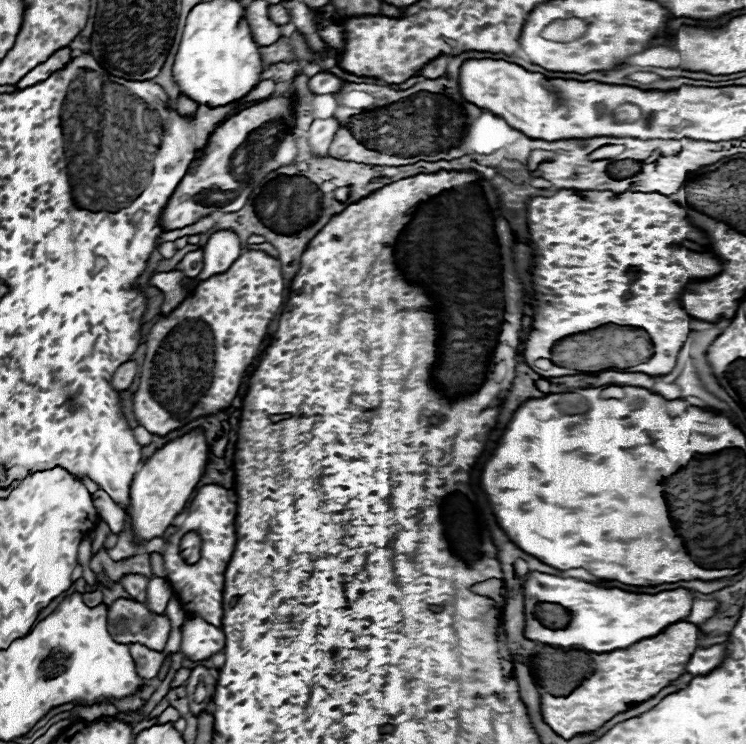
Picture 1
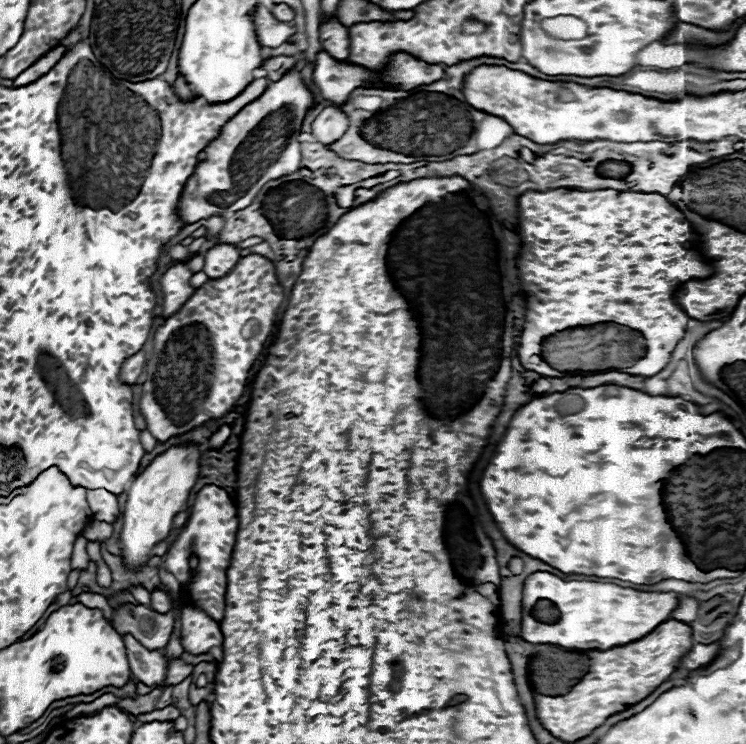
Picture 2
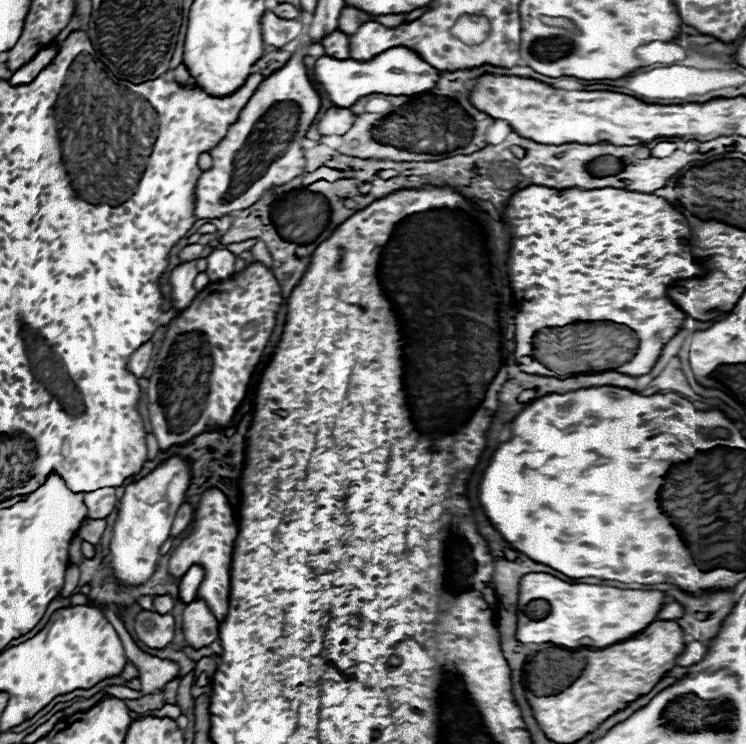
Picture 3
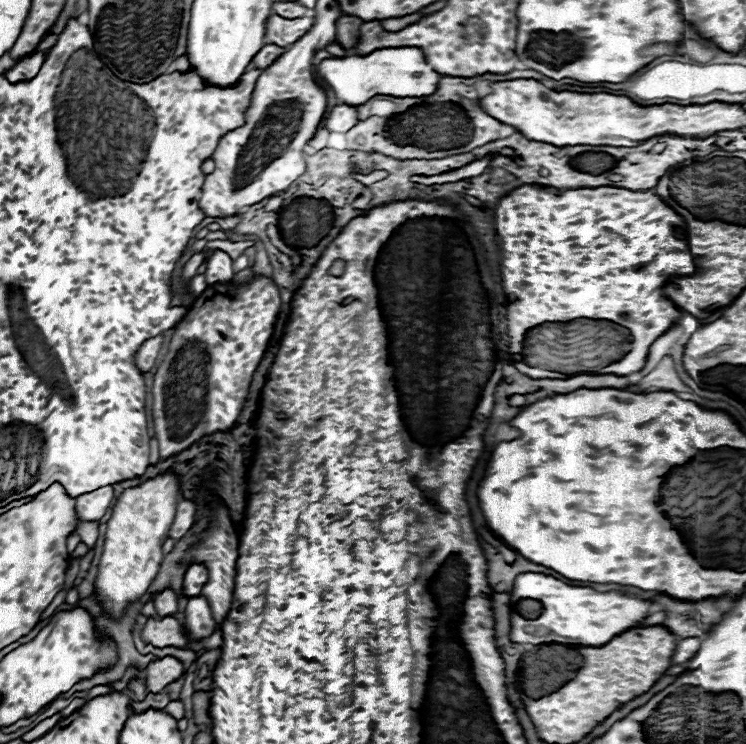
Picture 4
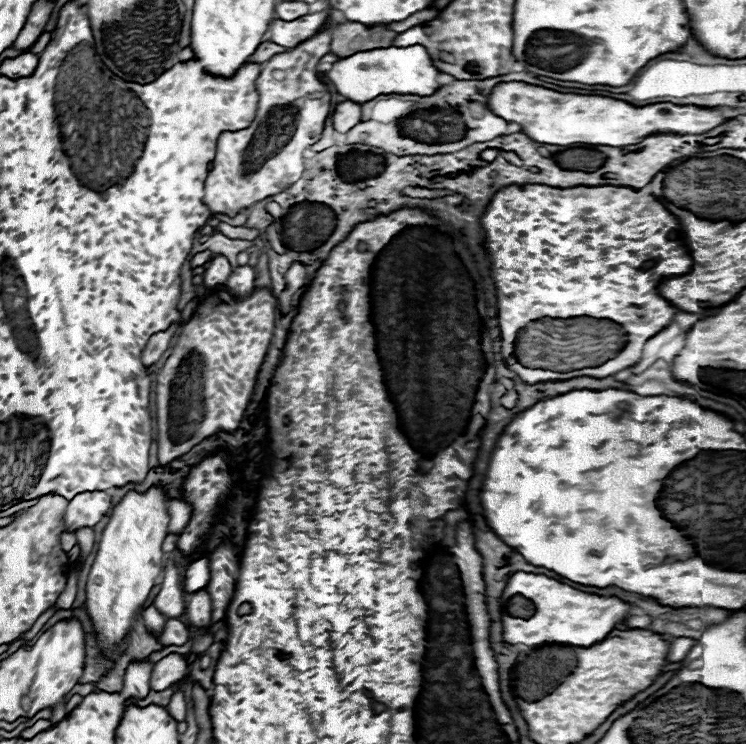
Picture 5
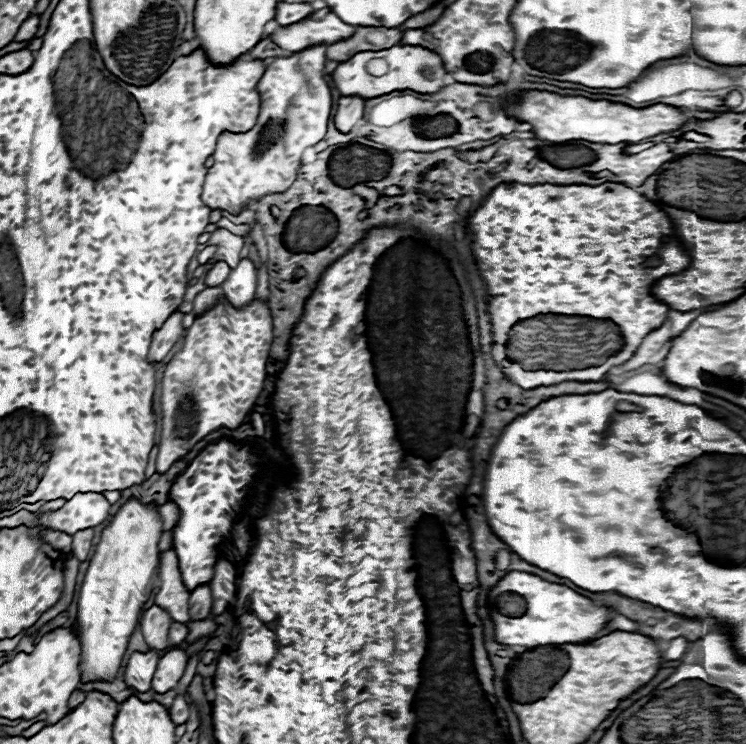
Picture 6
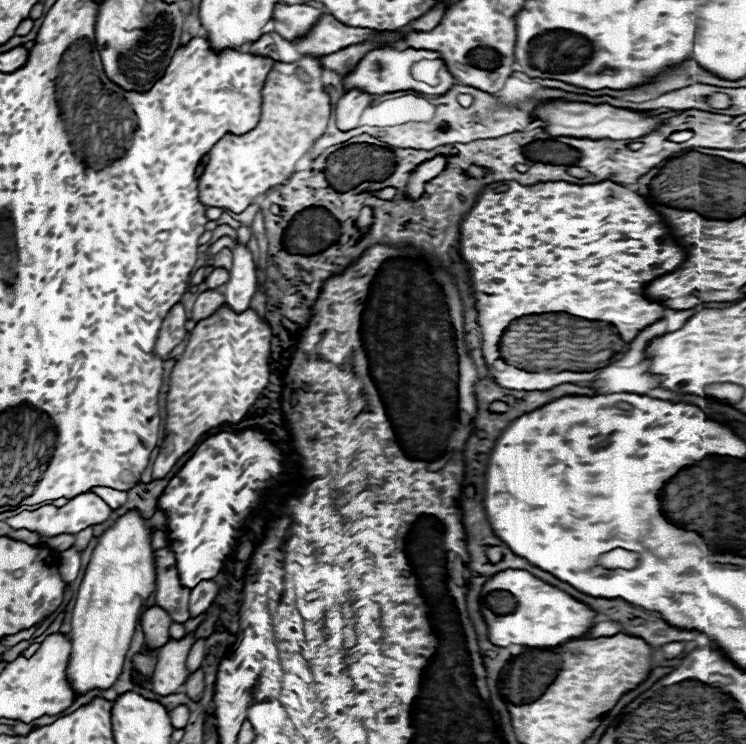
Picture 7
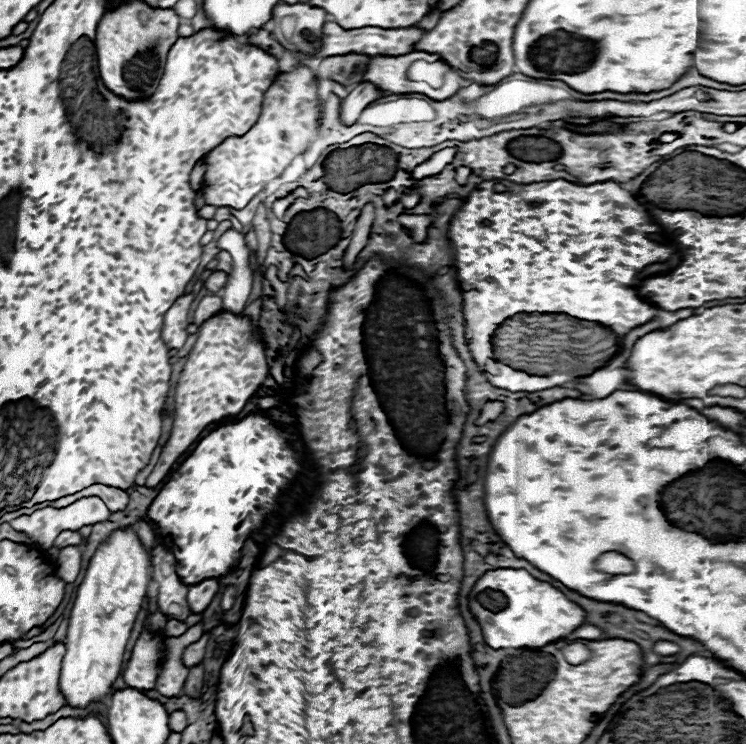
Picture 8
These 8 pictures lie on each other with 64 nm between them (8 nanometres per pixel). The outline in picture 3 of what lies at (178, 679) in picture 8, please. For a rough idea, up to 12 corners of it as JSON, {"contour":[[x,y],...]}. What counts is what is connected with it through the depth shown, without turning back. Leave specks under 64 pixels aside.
{"contour":[[112,608],[103,615],[138,668],[142,694],[162,690],[178,666],[140,650]]}

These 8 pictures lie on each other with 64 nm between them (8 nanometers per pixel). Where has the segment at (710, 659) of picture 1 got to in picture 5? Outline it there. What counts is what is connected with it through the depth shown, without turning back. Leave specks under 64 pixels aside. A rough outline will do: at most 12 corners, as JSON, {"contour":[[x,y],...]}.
{"contour":[[676,638],[670,644],[668,662],[682,662],[696,642]]}

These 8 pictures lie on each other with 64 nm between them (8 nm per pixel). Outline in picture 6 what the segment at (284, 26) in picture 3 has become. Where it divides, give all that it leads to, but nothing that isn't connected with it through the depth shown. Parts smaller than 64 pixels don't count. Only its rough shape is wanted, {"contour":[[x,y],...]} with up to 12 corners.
{"contour":[[328,8],[298,24],[278,26],[270,38],[290,52],[350,36]]}

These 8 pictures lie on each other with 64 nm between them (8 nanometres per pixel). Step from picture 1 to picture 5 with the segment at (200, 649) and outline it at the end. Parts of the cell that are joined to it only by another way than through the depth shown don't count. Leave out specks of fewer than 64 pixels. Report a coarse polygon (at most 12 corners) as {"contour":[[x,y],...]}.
{"contour":[[206,590],[188,596],[188,624],[210,626],[210,596]]}

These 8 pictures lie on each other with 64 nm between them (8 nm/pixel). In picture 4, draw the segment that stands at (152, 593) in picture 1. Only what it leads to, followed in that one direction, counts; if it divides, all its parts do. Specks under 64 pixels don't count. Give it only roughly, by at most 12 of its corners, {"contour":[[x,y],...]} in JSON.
{"contour":[[170,588],[154,598],[160,618],[178,610],[178,598]]}

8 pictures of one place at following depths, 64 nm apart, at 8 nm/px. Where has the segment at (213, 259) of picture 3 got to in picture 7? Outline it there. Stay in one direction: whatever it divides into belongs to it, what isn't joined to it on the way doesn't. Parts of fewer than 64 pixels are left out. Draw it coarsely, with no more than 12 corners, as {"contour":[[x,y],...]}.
{"contour":[[214,268],[206,276],[208,288],[218,288],[228,280],[224,268]]}

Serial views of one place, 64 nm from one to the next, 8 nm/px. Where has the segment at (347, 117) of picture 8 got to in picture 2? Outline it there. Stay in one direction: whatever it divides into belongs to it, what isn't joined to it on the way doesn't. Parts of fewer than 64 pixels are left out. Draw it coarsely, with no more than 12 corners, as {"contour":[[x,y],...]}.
{"contour":[[326,108],[312,122],[316,142],[328,146],[348,128],[346,114]]}

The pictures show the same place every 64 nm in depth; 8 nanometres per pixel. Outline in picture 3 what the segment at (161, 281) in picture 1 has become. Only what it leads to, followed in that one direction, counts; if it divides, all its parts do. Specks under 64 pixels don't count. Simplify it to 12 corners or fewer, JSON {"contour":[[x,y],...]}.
{"contour":[[196,260],[170,272],[170,306],[182,310],[194,300]]}

